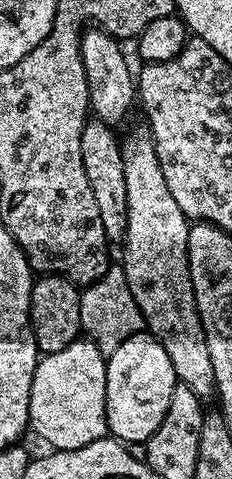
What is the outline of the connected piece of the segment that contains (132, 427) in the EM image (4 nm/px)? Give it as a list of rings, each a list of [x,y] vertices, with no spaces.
[[[151,334],[126,338],[106,356],[105,414],[108,432],[125,445],[143,446],[162,426],[166,410],[170,410],[170,394],[177,386],[176,371],[162,346]]]

